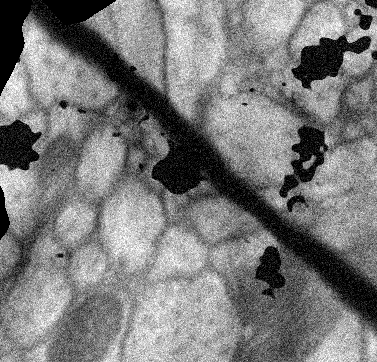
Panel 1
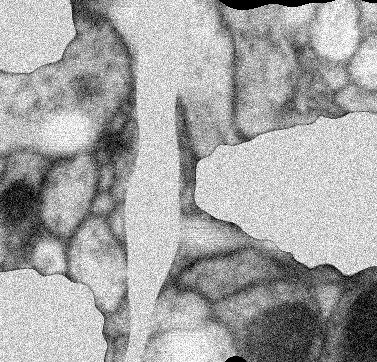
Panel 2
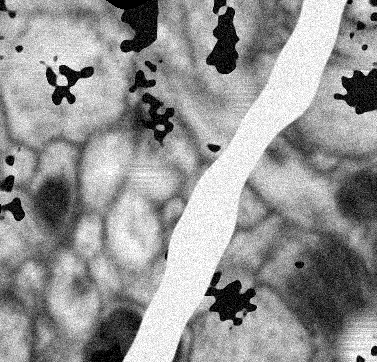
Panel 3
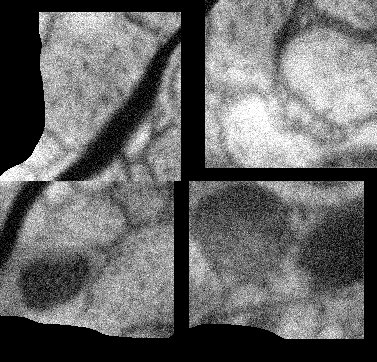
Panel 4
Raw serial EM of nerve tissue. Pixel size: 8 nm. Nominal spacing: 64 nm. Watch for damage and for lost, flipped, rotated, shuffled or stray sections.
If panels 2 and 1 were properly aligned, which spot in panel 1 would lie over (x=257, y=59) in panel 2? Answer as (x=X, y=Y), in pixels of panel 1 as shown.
(x=188, y=41)

